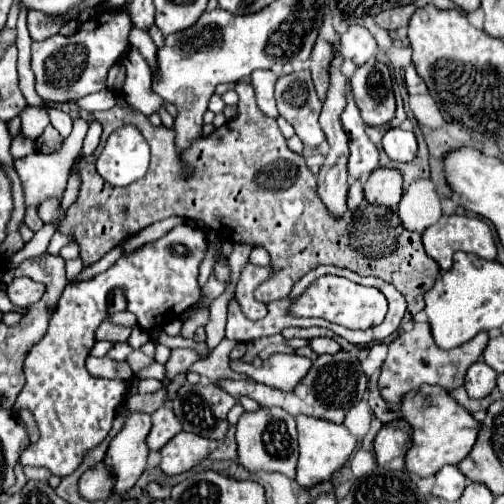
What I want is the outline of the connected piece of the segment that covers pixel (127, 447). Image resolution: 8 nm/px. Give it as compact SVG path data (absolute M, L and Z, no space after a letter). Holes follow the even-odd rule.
M130 413L122 431L112 439L110 449L106 453L104 463L108 463L110 471L116 477L116 493L128 491L146 467L148 447L146 437L150 433L150 415L148 413ZM136 451L144 451L144 455L134 455Z

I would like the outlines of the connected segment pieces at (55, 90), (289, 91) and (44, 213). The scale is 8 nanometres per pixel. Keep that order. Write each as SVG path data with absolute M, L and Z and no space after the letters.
M110 9L84 21L70 37L52 35L46 41L32 43L32 71L36 77L36 93L40 95L40 99L66 103L106 89L108 69L118 63L128 51L130 29L132 21L128 13Z
M308 69L278 79L276 103L280 115L294 127L296 135L306 147L316 149L324 141L324 133L318 125L322 103L314 91Z
M48 199L46 203L42 203L42 207L38 211L40 211L40 217L44 219L44 223L48 223L48 221L56 219L58 209L60 209L60 201L58 199Z

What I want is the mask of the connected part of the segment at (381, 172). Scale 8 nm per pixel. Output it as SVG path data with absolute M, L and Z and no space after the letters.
M378 169L364 185L364 197L370 205L398 209L402 199L402 175L396 169Z

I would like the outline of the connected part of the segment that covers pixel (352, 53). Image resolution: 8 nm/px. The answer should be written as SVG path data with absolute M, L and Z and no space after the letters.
M352 25L342 37L340 37L340 55L344 59L350 59L356 67L370 61L376 53L378 45L370 31L360 25Z

